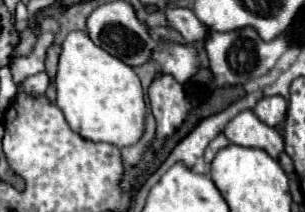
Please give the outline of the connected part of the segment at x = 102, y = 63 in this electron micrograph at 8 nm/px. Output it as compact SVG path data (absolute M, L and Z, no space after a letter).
M71 32L61 44L59 70L55 76L57 106L69 128L89 142L107 142L117 148L133 146L145 132L145 92L131 66L95 46L87 32Z

